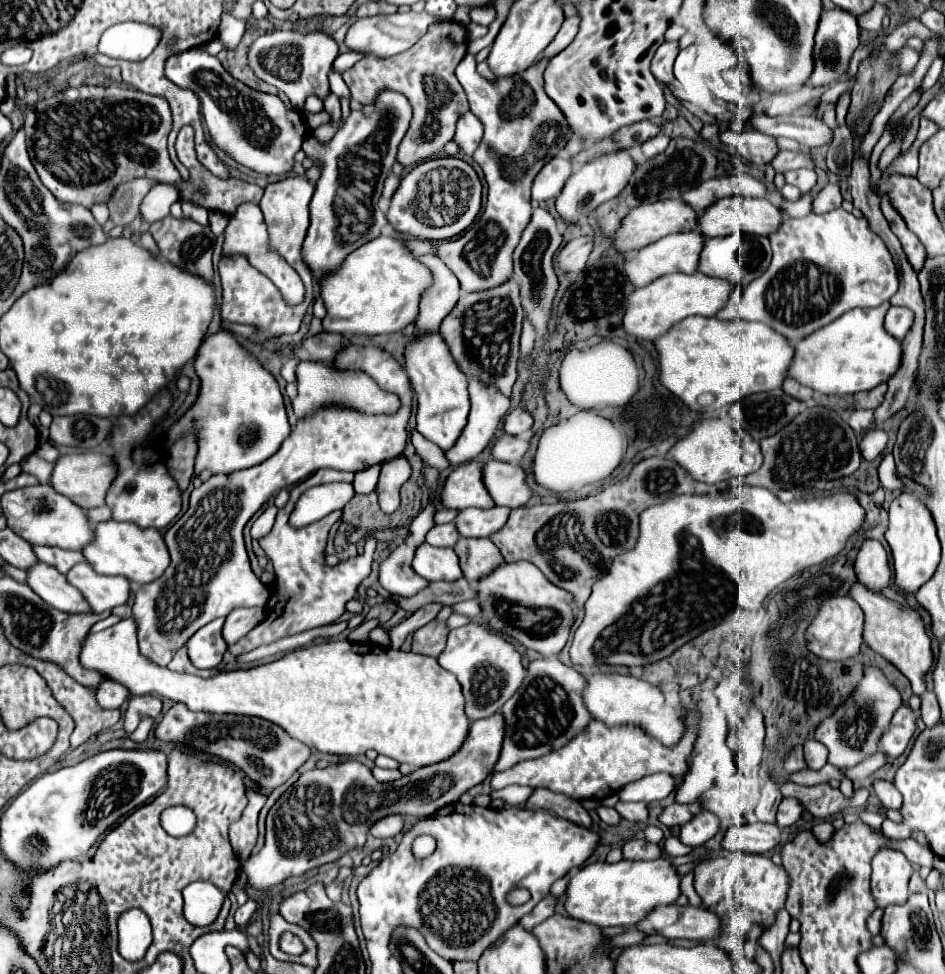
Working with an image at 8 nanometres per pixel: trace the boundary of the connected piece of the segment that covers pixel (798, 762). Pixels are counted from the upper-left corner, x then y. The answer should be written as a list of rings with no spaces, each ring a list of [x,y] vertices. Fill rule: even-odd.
[[[802,746],[795,747],[795,749],[787,755],[787,759],[785,759],[785,763],[783,763],[783,769],[785,769],[787,773],[797,773],[797,771],[801,771],[801,769],[807,769]]]

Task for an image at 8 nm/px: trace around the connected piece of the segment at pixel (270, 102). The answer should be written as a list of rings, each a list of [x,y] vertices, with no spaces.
[[[199,47],[187,51],[185,67],[183,51],[169,55],[165,63],[165,75],[179,87],[193,89],[199,95],[211,141],[229,157],[249,167],[251,171],[265,175],[281,175],[291,171],[293,157],[301,149],[307,131],[303,127],[303,121],[289,115],[291,109],[277,95],[247,87],[229,71],[225,71],[217,57]]]

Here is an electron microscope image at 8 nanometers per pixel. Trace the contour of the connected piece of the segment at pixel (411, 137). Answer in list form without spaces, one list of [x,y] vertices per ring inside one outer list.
[[[439,21],[429,27],[427,35],[423,35],[419,43],[411,47],[411,51],[405,51],[403,55],[395,55],[391,59],[375,59],[373,55],[367,55],[341,75],[351,89],[353,99],[363,105],[375,103],[381,91],[397,91],[409,99],[413,107],[413,119],[397,151],[397,161],[403,167],[417,165],[437,155],[443,145],[453,139],[457,119],[469,111],[465,89],[455,77],[455,69],[465,57],[467,45],[469,37],[463,23]]]

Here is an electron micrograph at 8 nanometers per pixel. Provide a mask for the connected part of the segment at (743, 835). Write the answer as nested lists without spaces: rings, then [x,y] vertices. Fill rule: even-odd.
[[[754,815],[743,827],[731,827],[723,839],[723,847],[739,853],[769,853],[781,843],[781,829],[777,823],[761,823]],[[747,823],[747,825],[745,825]]]

